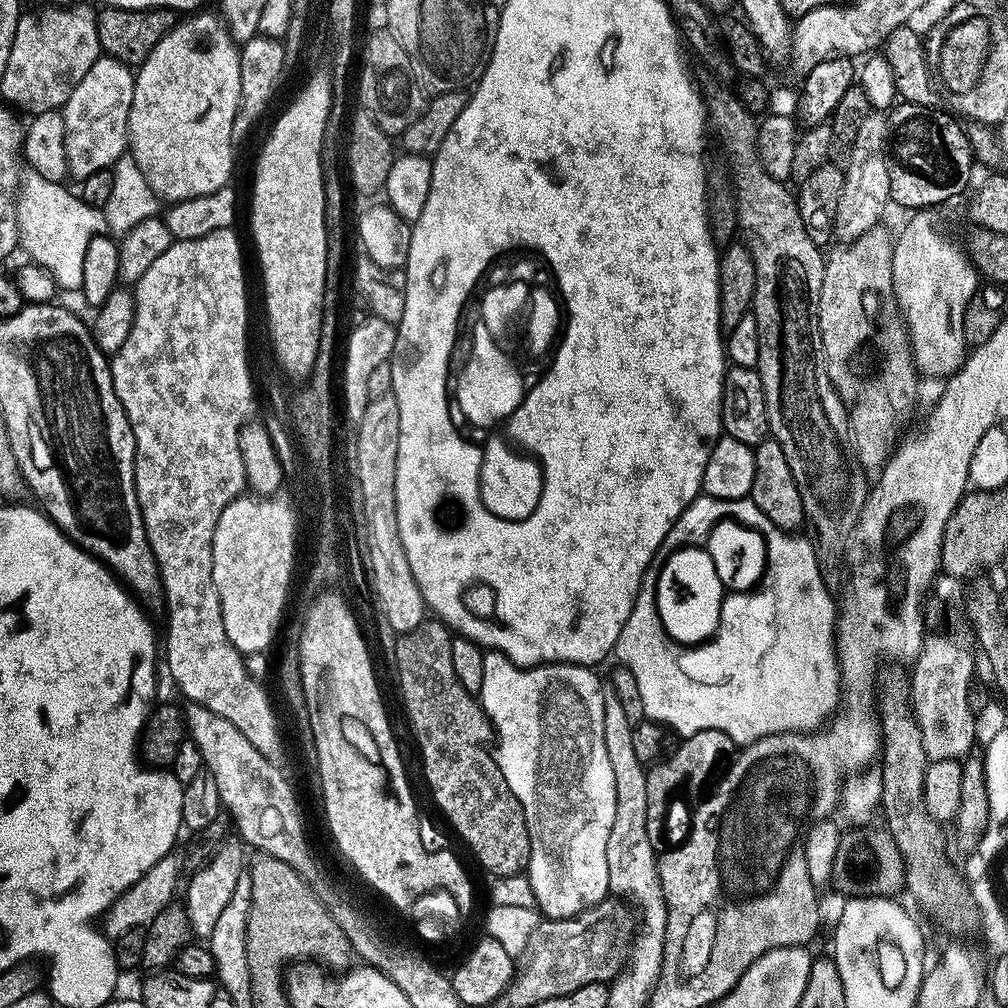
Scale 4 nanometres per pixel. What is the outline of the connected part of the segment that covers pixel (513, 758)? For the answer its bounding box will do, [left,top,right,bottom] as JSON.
[478,652,614,920]

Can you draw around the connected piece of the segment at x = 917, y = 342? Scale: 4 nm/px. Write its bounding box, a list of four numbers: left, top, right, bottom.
[892,210,982,378]

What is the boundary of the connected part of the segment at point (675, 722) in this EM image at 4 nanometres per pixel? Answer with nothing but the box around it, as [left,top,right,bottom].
[614,494,842,746]

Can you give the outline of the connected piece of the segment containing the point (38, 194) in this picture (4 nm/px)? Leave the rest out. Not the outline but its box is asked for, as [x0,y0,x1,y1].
[16,170,108,291]

